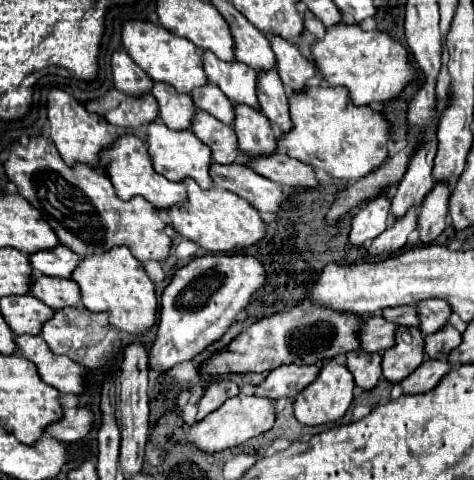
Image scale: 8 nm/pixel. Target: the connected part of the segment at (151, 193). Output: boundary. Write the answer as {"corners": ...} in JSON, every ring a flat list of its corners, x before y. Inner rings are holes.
{"corners":[[131,133,121,135,111,147,107,147,107,151,103,151,103,163,99,163,99,167,107,173,107,177,111,179,111,183,115,187,115,193,121,199,131,199,135,195,141,195,149,203,153,203,157,209,165,209,165,207,173,207,173,205,183,203,187,197,185,187,181,183,165,179,163,175,159,175,151,167,151,159,147,155,145,143]]}

